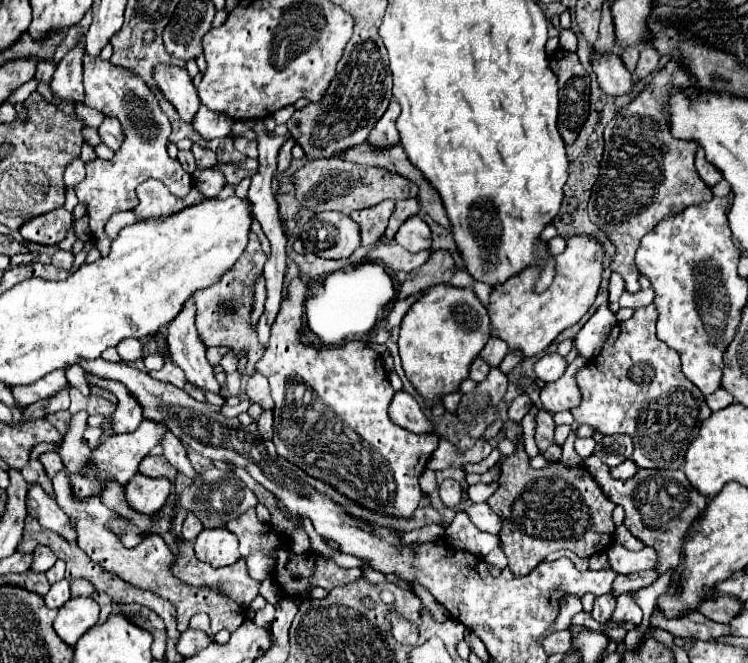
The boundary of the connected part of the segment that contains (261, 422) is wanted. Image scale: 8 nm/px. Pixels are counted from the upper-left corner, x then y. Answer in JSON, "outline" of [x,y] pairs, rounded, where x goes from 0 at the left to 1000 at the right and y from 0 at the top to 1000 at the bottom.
{"outline":[[[352,618],[349,630],[344,633],[344,646],[352,661],[357,661],[357,664],[365,661],[365,621],[362,618]]]}

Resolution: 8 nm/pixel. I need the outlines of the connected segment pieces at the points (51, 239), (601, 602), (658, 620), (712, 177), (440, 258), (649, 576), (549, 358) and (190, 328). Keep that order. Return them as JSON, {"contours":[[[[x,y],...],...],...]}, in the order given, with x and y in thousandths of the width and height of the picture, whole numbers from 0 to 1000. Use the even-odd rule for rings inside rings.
{"contours":[[[[76,314],[57,326],[47,326],[47,332],[31,338],[31,344],[25,344],[25,353],[36,365],[79,368],[90,356],[95,338],[98,338],[95,323],[87,314]]],[[[806,896],[806,899],[795,902],[795,914],[790,920],[790,929],[793,929],[793,935],[809,941],[817,935],[820,920],[822,920],[822,902],[817,896]]],[[[876,920],[873,932],[870,932],[870,944],[892,950],[900,959],[929,962],[929,965],[959,965],[964,959],[977,959],[977,950],[969,941],[959,941],[953,935],[945,935],[934,923],[916,926],[913,932],[894,935],[884,923]]],[[[937,223],[929,229],[929,253],[932,253],[934,268],[937,268],[948,284],[953,284],[953,281],[964,271],[964,259],[961,259],[953,247],[948,247],[948,244],[943,241],[943,232],[940,232]]],[[[584,377],[576,383],[571,398],[557,404],[555,410],[547,410],[541,422],[533,428],[528,452],[541,452],[579,428],[595,428],[603,422],[603,413],[608,410],[606,389],[595,377]]],[[[860,860],[860,863],[844,863],[844,866],[828,866],[820,878],[820,899],[828,899],[833,893],[846,893],[868,884],[873,875],[878,875],[876,860]]],[[[739,531],[739,534],[726,537],[726,540],[715,549],[715,564],[718,564],[718,570],[726,573],[726,576],[739,576],[739,573],[745,573],[747,567],[753,567],[755,555],[758,555],[755,540],[750,540],[745,531]]],[[[261,452],[245,459],[245,471],[229,489],[223,489],[223,519],[231,546],[247,561],[250,573],[269,588],[293,594],[293,579],[287,573],[285,555],[274,540],[277,522],[269,516],[261,498]]]]}

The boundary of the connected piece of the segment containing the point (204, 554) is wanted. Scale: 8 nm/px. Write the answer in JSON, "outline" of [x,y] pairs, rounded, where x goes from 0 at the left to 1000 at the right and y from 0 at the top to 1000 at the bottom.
{"outline":[[[285,796],[271,799],[261,811],[261,839],[269,848],[277,848],[285,857],[314,851],[322,836],[317,830],[314,805],[303,796]]]}

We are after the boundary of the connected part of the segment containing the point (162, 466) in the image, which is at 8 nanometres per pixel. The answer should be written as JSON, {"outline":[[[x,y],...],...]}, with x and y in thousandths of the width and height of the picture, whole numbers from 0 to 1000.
{"outline":[[[194,688],[186,700],[186,712],[199,721],[223,721],[229,727],[237,721],[234,706],[218,688]]]}

